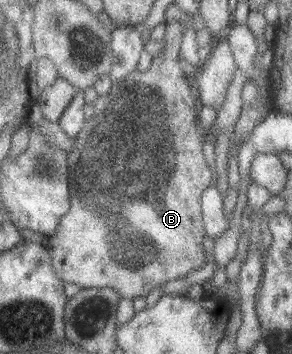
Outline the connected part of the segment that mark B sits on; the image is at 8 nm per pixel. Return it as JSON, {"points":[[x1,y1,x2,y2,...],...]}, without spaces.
{"points":[[178,21,166,24,165,34,161,41,164,44,164,48,157,54,152,55,150,68,145,72,139,72,135,69,121,82,112,84,108,94,96,96,96,99,91,102,93,108,92,117,88,121,84,121,84,124,80,127,79,134,72,140,72,149,65,152,69,207,60,217,55,231,47,238,46,245,46,249,50,251,50,265,52,265,54,275,63,283,72,283,80,287,80,289,108,288,117,293,119,298,133,301,139,296,146,297,148,292,158,285,184,277,191,270,201,269,206,262,206,254,204,254,204,248,202,247,202,240,204,240,205,234,202,228,199,202,202,191,210,185,210,181,214,178,208,164,203,160,201,152,201,146,207,139,207,135,206,131,201,130,198,125,197,111,199,106,196,104,196,93,192,88,191,80,183,74,179,66,181,28,184,27]]}

